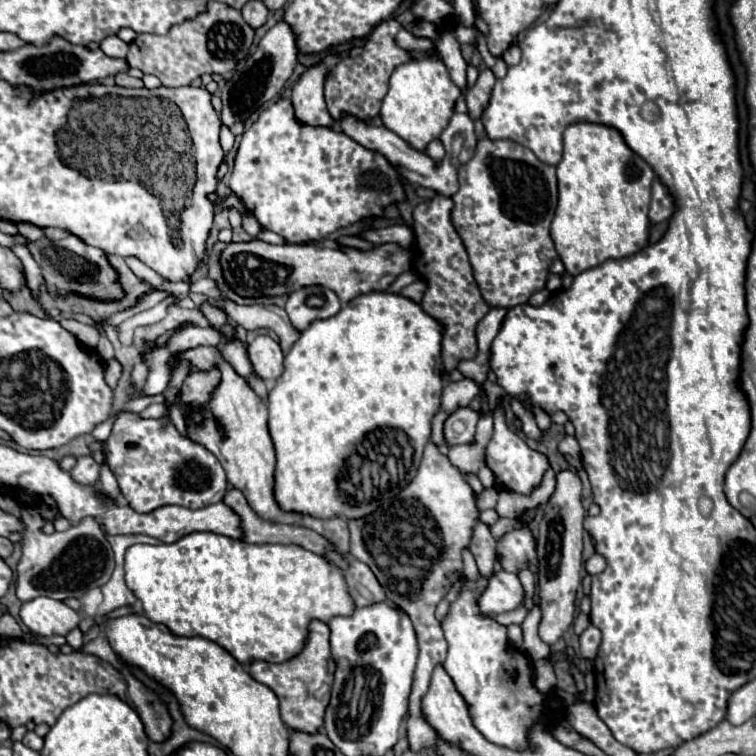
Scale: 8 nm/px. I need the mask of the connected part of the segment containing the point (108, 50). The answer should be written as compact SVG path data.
M107 36L107 38L101 42L101 50L103 50L107 56L111 56L111 58L125 58L129 46L127 46L123 40L119 40L117 36Z

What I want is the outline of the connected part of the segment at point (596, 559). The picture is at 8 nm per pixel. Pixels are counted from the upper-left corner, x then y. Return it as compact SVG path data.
M593 554L593 556L585 562L585 568L587 568L587 572L589 572L591 576L601 574L601 570L605 570L605 566L607 566L607 562L605 562L605 558L601 558L601 554Z

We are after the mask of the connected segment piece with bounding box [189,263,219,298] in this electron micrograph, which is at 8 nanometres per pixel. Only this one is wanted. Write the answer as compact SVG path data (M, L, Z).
M202 263L197 267L196 272L192 275L193 281L189 283L190 292L205 292L209 296L217 296L219 298L219 290L215 286L215 282L211 278L205 276L205 270L202 267Z

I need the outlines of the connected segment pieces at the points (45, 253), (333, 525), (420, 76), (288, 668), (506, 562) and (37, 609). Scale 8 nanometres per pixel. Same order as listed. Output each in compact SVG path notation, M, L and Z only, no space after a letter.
M29 222L17 224L19 232L27 238L27 248L35 262L39 264L43 278L47 282L47 288L51 294L65 294L65 292L79 292L81 296L91 296L97 300L117 300L121 298L121 288L117 282L117 274L111 268L111 264L105 258L105 252L99 248L93 248L77 236L69 236L63 240L63 246L49 240L43 228L35 228Z
M195 346L193 350L185 350L177 362L173 362L173 368L179 368L179 364L189 362L191 372L209 372L217 368L221 372L221 380L215 386L209 402L201 406L203 422L189 424L187 434L191 440L203 444L207 450L211 450L219 462L223 464L227 472L227 480L239 488L245 498L249 500L251 508L267 520L273 522L293 522L293 524L303 524L309 526L311 530L317 530L323 534L327 540L337 544L339 552L345 556L349 554L349 528L345 518L331 518L331 520L317 520L311 516L301 516L293 512L283 512L279 510L275 498L273 498L273 470L275 470L275 450L273 442L269 438L267 430L267 402L263 398L257 398L253 388L245 378L241 378L233 366L225 360L221 350L217 346Z
M423 56L423 60L411 60L393 72L389 92L381 106L381 120L391 132L409 142L409 146L425 152L427 144L439 138L449 124L459 96L461 90L451 82L445 64L435 56Z
M315 620L309 628L309 640L303 652L283 664L267 664L267 662L253 662L249 666L249 674L253 680L265 684L275 692L281 706L281 718L291 730L301 730L305 734L317 734L323 728L325 710L329 706L331 694L331 646L329 646L329 628L327 624Z
M527 512L523 516L523 524L525 524L523 530L513 530L497 542L499 562L509 572L519 572L521 568L527 568L529 564L537 564L535 542L533 542L533 536L531 536L529 528L527 528L531 516L533 516L533 512Z
M45 596L25 602L21 606L19 616L29 630L33 630L41 636L47 636L47 638L53 634L65 636L81 620L79 614L75 610L71 610L67 604L63 604L61 600L45 598Z

